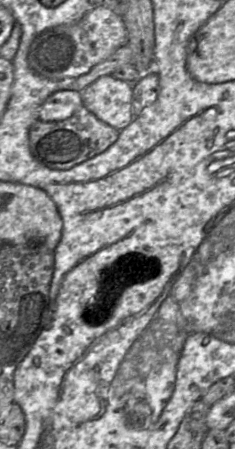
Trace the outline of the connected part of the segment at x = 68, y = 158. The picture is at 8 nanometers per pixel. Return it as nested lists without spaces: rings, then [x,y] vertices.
[[[82,105],[65,120],[58,122],[37,120],[29,130],[30,151],[48,168],[68,170],[104,152],[117,140],[119,133],[119,130],[100,121]]]

